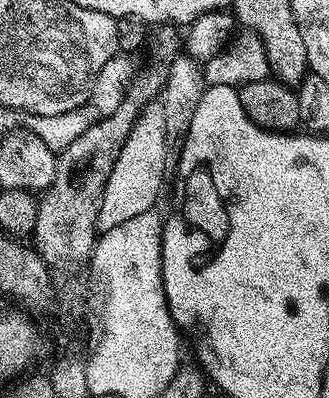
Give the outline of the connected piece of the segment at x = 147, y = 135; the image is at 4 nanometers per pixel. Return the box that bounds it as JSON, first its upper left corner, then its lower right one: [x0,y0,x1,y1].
[96,112,166,232]

